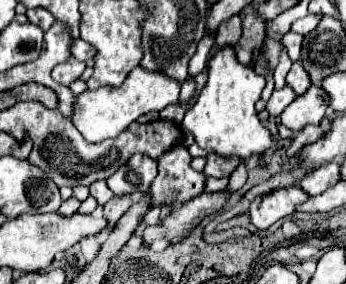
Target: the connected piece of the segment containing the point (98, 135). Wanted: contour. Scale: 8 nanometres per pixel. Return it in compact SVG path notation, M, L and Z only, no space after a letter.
M137 65L123 85L119 87L99 87L97 91L85 91L77 97L75 103L75 115L71 121L77 125L77 129L83 133L83 137L91 143L103 141L109 137L117 137L123 129L127 129L133 121L137 121L141 115L151 111L163 111L167 105L177 103L179 99L181 83L165 73L153 73Z

